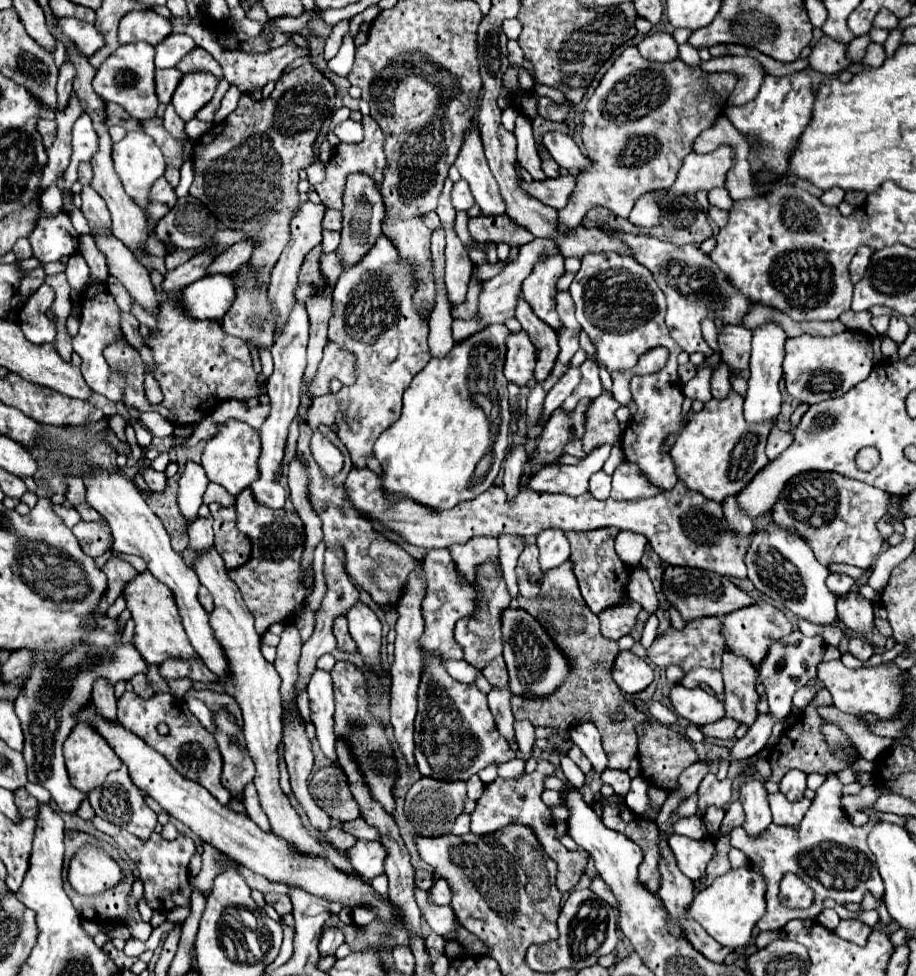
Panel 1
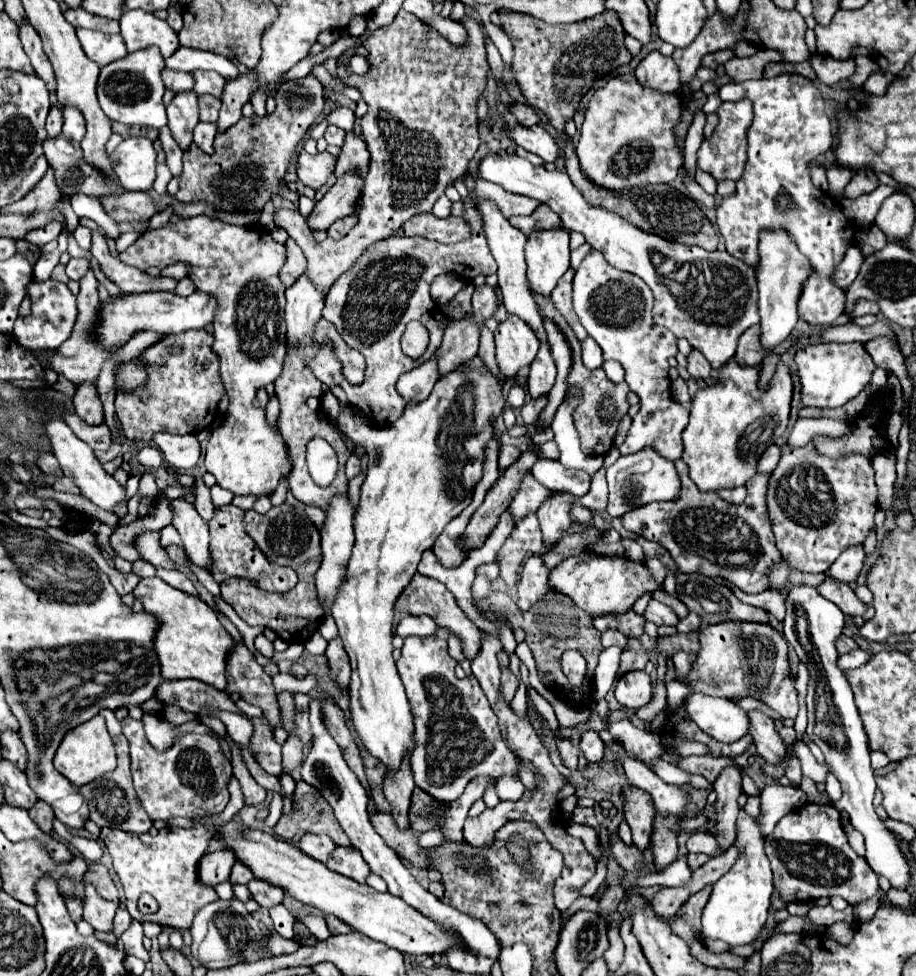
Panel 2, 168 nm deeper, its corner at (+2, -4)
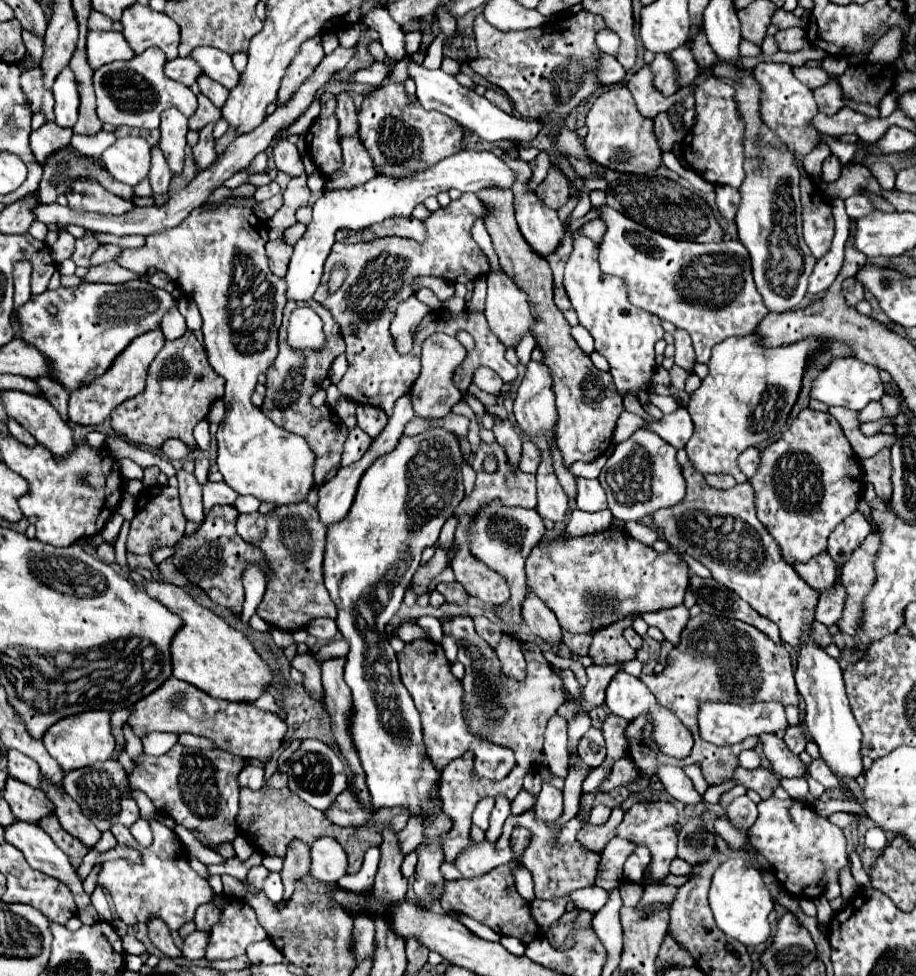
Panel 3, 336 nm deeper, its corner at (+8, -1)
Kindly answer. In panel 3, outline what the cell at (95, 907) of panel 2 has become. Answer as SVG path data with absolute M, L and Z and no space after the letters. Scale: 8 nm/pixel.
M17 819L15 823L11 823L11 825L3 827L3 829L5 829L5 841L11 843L13 847L17 847L17 849L25 855L27 863L29 863L33 869L39 869L39 871L43 871L43 873L47 873L47 875L51 875L51 877L55 877L55 879L59 879L59 881L63 881L63 883L69 885L69 889L75 893L74 900L78 911L85 909L91 904L91 896L83 892L81 879L75 875L75 869L71 867L69 857L67 857L61 849L57 849L57 845L53 843L53 839L51 839L39 825L27 823L27 821L19 821L19 819Z

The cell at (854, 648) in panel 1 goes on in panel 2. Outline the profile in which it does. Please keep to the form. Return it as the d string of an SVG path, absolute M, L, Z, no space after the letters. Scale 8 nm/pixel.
M841 634L841 636L835 640L835 646L837 646L837 652L839 652L839 654L845 654L845 652L849 652L849 650L859 648L859 646L857 646L857 642L855 642L853 638L845 636L845 634Z

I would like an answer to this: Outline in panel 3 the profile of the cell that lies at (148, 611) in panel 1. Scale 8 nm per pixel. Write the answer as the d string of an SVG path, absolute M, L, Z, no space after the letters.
M147 581L145 593L183 619L183 627L171 639L173 677L183 679L211 697L225 701L255 701L271 683L271 669L255 653L249 639L229 627L213 611L199 605L183 587L165 581Z

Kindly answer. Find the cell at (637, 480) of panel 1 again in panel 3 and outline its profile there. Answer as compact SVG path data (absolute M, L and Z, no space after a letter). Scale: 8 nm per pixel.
M645 429L635 431L627 441L619 443L601 469L599 483L607 493L609 511L621 521L639 521L661 507L677 505L685 497L685 479L675 459L675 449Z

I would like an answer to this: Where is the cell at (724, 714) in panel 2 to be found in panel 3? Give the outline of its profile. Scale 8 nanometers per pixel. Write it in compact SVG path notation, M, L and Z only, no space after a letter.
M705 701L699 705L699 733L705 741L713 745L733 745L743 741L749 735L775 733L787 727L783 705L777 701L753 703L753 705L733 705L721 701Z

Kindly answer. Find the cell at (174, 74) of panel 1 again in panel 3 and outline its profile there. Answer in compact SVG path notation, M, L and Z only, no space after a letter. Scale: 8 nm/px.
M177 57L177 59L165 63L165 75L173 81L179 81L179 83L191 87L195 83L195 79L201 75L201 69L197 69L195 61L191 61L187 57L185 59Z

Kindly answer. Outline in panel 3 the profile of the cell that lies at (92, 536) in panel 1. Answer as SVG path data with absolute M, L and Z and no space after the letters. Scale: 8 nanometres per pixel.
M147 487L139 493L137 503L135 503L135 517L131 521L131 531L127 537L127 551L135 555L151 553L153 547L163 547L163 545L173 545L183 537L185 531L185 517L181 517L181 507L179 507L179 495L175 487Z

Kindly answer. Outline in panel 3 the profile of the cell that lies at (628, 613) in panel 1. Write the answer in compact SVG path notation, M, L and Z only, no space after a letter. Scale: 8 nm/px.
M617 621L605 629L599 629L593 637L589 657L597 665L605 665L609 661L629 661L635 659L635 649L627 647L627 641L621 637L623 629L627 629L631 623Z

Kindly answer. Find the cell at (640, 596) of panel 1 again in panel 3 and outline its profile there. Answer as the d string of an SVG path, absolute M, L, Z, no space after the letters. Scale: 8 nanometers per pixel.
M679 605L679 607L671 607L671 609L663 609L663 611L643 613L641 619L645 619L647 625L657 627L665 635L667 641L671 641L673 645L679 645L681 631L685 629L685 625L689 621L689 609Z

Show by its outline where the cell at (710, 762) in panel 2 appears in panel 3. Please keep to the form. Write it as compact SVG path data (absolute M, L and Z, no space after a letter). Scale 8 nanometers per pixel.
M737 767L737 769L733 769L731 779L747 789L757 791L761 795L761 799L769 799L773 789L779 785L779 779L769 769L763 769L763 767L757 767L757 769Z

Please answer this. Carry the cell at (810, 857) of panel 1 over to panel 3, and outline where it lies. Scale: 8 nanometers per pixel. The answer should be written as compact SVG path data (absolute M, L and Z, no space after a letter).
M767 799L759 803L759 817L749 833L749 841L755 851L769 861L777 881L789 895L797 899L815 899L823 895L829 883L839 881L841 869L849 867L847 839L843 831L829 819L815 813L815 809L803 801Z

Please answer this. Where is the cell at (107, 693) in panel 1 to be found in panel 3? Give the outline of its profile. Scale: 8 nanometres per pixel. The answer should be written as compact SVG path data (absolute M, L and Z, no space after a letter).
M109 759L105 763L97 763L97 765L67 773L63 779L63 789L79 803L83 815L89 817L97 829L107 831L115 823L131 827L139 819L139 807L131 797L127 773L117 759Z

